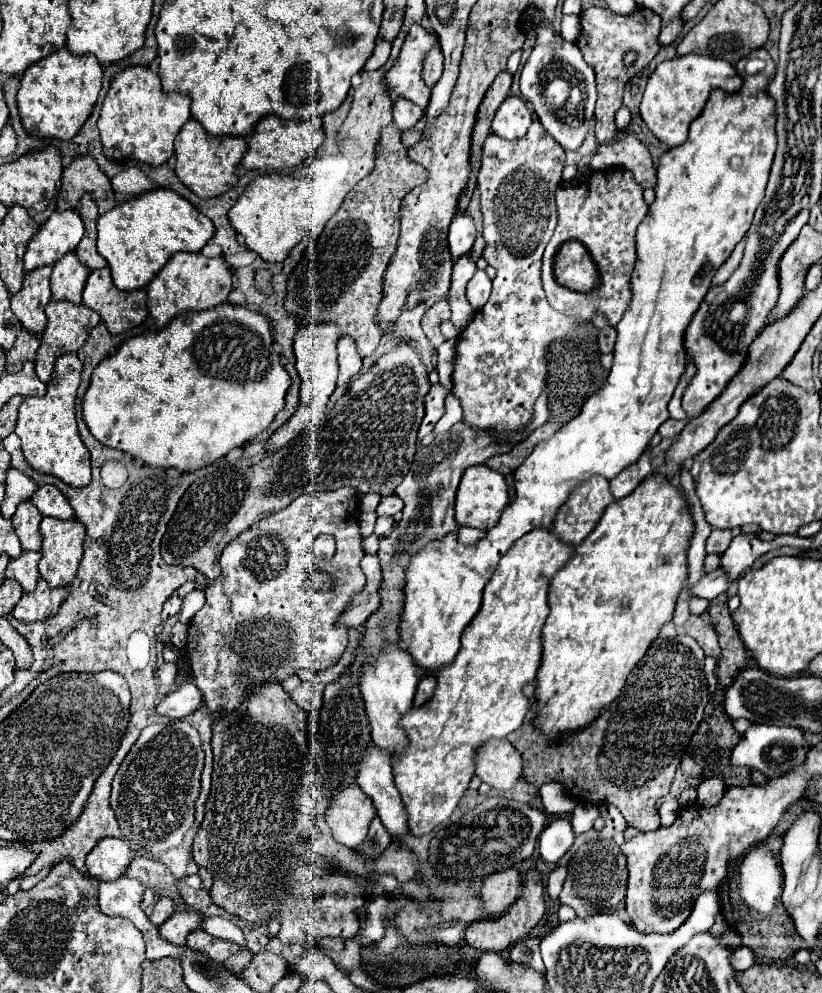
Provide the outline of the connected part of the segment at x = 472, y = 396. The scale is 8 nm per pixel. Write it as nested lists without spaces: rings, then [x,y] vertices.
[[[535,120],[529,132],[517,140],[503,140],[491,134],[485,140],[481,170],[477,176],[477,188],[481,192],[481,212],[483,212],[483,238],[487,242],[483,258],[497,270],[493,280],[493,292],[481,312],[469,322],[469,326],[459,334],[455,354],[453,354],[453,394],[461,400],[465,410],[465,424],[489,432],[501,444],[515,444],[515,438],[525,436],[527,424],[533,420],[535,402],[545,388],[547,360],[545,354],[549,344],[565,338],[581,322],[569,314],[557,312],[549,306],[545,290],[541,286],[541,258],[557,226],[557,206],[555,190],[561,184],[561,172],[565,168],[565,150],[545,132],[539,120]]]

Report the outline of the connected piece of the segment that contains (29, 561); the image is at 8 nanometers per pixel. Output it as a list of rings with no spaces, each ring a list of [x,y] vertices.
[[[23,550],[19,554],[19,558],[9,560],[9,566],[5,570],[5,576],[17,580],[25,592],[33,592],[35,582],[39,578],[39,570],[37,570],[39,560],[41,560],[41,552]]]

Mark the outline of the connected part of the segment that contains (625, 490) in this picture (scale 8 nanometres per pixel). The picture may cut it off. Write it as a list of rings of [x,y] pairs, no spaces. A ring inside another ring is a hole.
[[[645,450],[643,456],[635,464],[627,466],[623,472],[619,472],[611,480],[611,494],[615,498],[623,498],[631,494],[647,474],[651,474],[651,452],[649,450]]]

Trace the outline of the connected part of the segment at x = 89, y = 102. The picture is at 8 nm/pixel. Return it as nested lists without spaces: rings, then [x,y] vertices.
[[[61,48],[29,66],[21,78],[17,106],[29,136],[71,140],[89,118],[101,90],[103,68],[95,56],[77,56]]]

